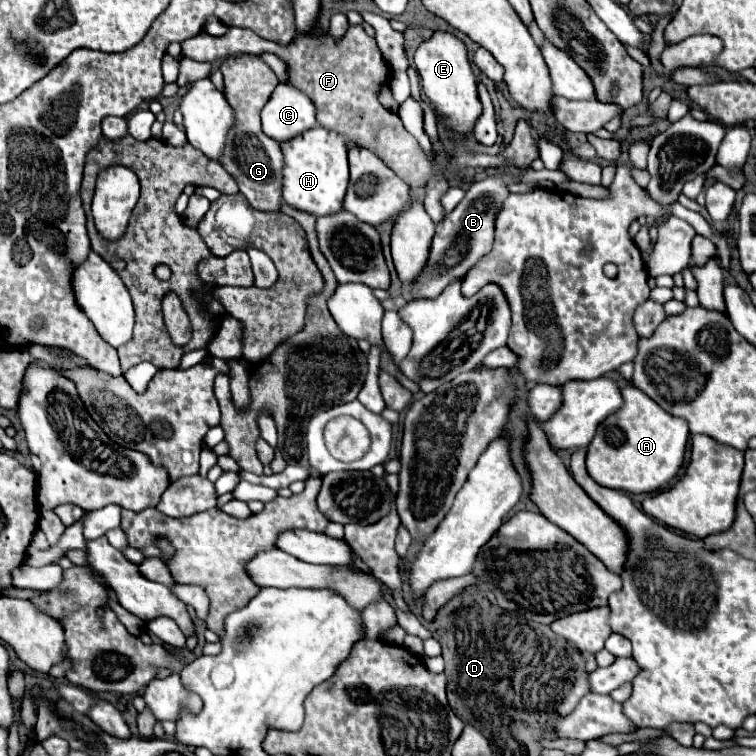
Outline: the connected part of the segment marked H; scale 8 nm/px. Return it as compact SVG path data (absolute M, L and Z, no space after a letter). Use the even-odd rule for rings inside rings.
M314 126L300 138L294 138L282 146L284 152L284 202L296 210L320 216L338 214L348 188L348 160L346 160L346 140L344 136L330 132L322 126Z

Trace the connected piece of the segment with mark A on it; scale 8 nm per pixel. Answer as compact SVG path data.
M634 386L622 388L624 406L610 414L588 444L588 474L600 486L628 494L652 494L666 488L680 472L688 446L688 422L662 410L652 398Z

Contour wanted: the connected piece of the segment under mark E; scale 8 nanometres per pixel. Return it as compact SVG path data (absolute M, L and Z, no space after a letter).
M436 30L432 34L432 38L424 40L418 46L418 50L414 54L414 64L420 74L420 84L422 84L426 98L432 104L436 104L436 110L442 114L446 126L452 128L460 136L470 134L476 118L482 114L482 104L478 100L476 78L472 74L466 44L450 32Z

